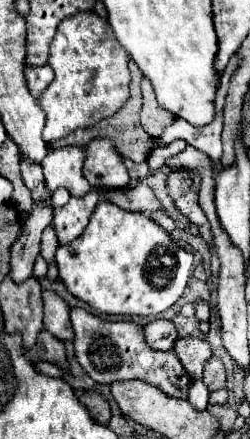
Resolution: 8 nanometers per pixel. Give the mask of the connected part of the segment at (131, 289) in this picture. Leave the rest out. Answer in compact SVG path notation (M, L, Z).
M100 201L84 233L72 243L60 245L56 251L60 279L68 287L68 291L76 299L88 303L92 309L110 315L160 315L162 311L172 307L184 293L188 275L192 271L192 261L192 255L178 247L170 233L166 233L156 221L152 221L140 211L124 211L110 201Z

